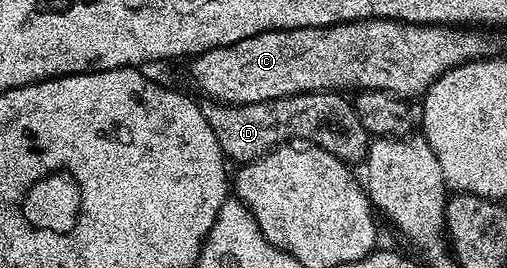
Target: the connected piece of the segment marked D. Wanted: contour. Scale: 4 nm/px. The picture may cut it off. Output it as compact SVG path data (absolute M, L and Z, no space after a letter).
M308 91L302 95L288 95L282 99L272 99L262 103L223 103L220 101L205 101L201 103L203 117L207 117L207 125L211 125L211 133L215 133L215 141L219 141L221 153L226 160L234 164L244 165L262 159L267 152L294 141L308 141L312 146L322 147L336 159L342 159L350 165L357 165L364 160L369 151L371 136L357 116L356 106L349 103L344 94L335 91Z

